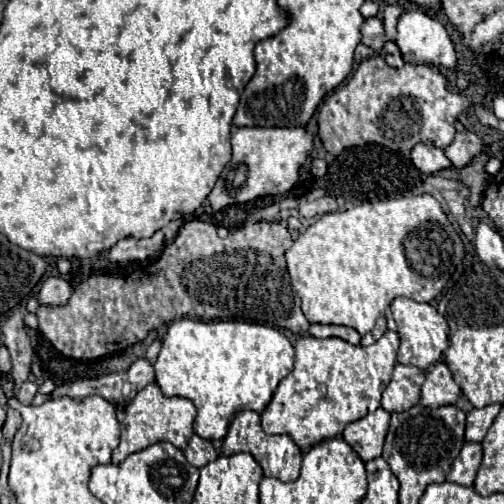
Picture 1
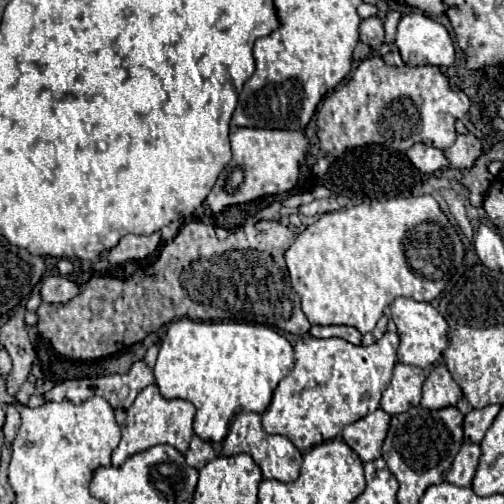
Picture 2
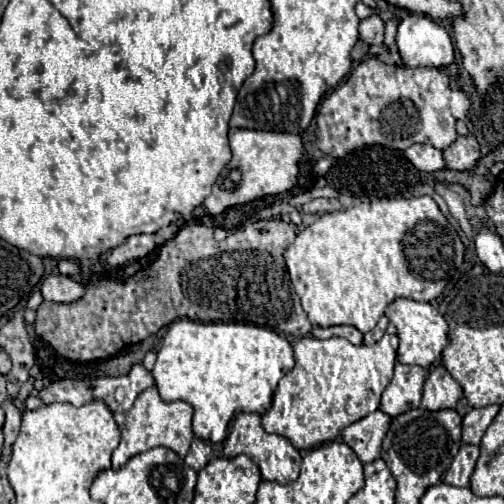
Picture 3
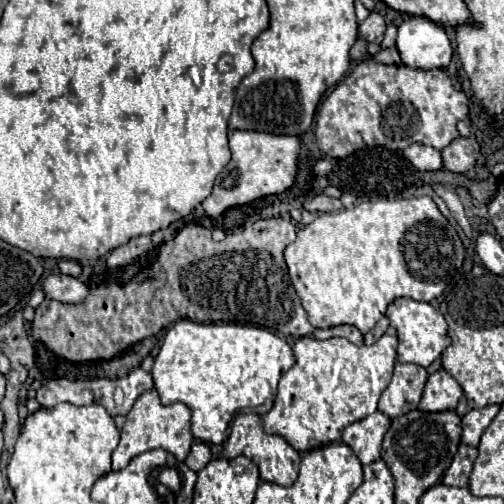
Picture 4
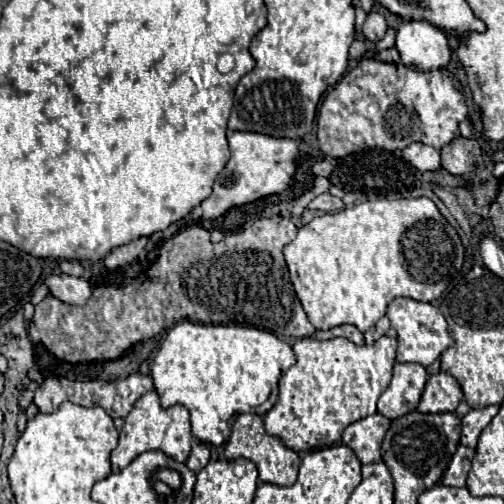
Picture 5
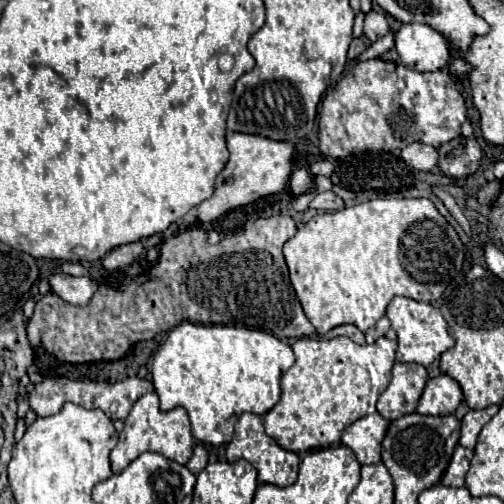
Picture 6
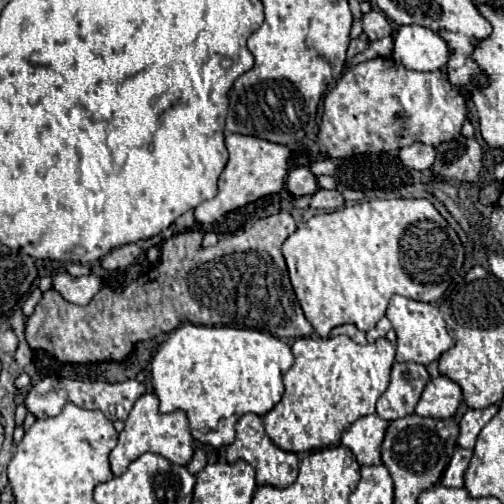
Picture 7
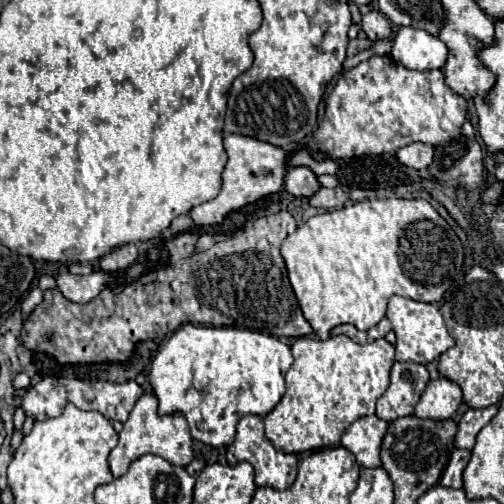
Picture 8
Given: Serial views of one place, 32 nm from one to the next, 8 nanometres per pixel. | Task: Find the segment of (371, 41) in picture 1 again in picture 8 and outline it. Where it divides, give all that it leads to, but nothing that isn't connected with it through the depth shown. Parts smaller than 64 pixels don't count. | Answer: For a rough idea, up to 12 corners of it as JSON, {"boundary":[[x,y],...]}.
{"boundary":[[378,10],[362,16],[370,40],[392,36],[390,20]]}

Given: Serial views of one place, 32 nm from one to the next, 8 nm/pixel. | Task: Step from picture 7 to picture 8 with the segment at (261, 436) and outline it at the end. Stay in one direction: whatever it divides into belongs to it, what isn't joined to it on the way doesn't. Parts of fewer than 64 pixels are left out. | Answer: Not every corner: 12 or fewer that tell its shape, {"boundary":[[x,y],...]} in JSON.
{"boundary":[[262,418],[238,422],[228,446],[230,466],[250,462],[256,486],[286,490],[296,480],[296,456],[278,452]]}

